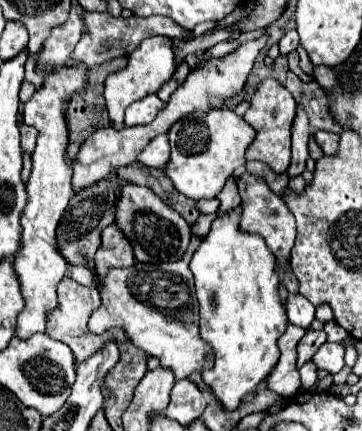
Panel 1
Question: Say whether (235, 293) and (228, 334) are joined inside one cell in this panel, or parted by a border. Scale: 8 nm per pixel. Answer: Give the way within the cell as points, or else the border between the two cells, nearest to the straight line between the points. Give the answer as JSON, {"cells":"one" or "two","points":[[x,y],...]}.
{"cells":"one","points":[[230,314]]}

